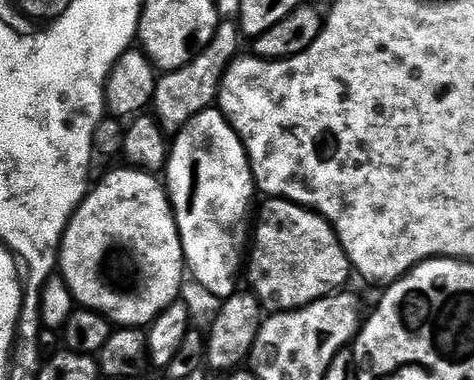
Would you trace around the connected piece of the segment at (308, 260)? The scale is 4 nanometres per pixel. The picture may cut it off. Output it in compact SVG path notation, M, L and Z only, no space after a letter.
M265 197L260 200L261 208L256 208L257 224L252 224L253 248L248 248L247 262L243 267L243 279L249 282L252 298L256 306L265 313L278 311L297 311L300 307L311 305L323 297L332 295L344 288L351 276L349 258L335 233L335 229L317 211L300 207L290 199Z

